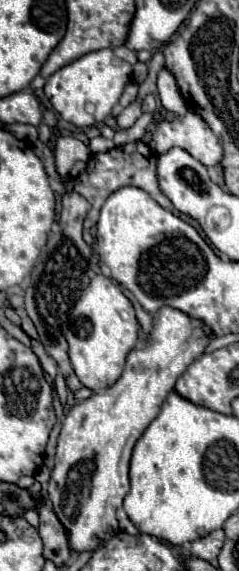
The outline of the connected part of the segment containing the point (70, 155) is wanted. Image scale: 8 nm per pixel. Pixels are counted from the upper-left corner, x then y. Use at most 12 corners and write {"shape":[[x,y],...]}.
{"shape":[[72,136],[58,138],[58,174],[90,158],[90,148]]}

